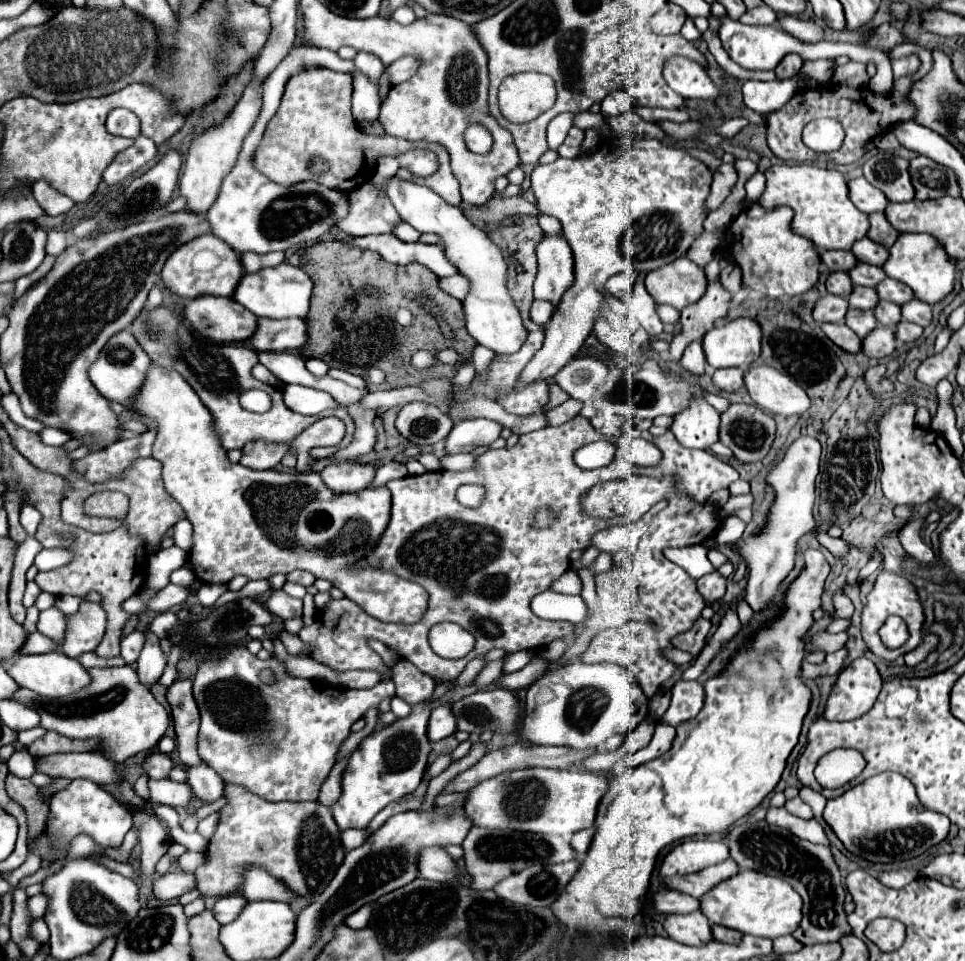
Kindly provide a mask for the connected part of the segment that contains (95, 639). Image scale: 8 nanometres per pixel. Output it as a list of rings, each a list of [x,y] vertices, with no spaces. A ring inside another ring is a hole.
[[[83,603],[75,615],[69,615],[63,653],[79,657],[81,653],[95,651],[103,641],[107,629],[107,615],[101,605]]]

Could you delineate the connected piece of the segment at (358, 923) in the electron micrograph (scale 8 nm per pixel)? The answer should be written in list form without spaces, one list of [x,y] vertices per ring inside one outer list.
[[[371,905],[361,907],[359,911],[355,911],[355,915],[349,915],[349,917],[347,917],[347,925],[353,927],[353,929],[363,929],[363,927],[369,925],[371,913],[373,913],[373,907],[371,907]]]

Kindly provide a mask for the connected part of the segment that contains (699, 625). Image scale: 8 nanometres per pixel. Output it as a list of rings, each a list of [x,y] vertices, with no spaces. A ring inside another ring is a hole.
[[[701,617],[699,621],[693,623],[691,631],[685,631],[683,635],[675,635],[675,639],[671,639],[671,643],[673,643],[673,647],[677,647],[681,651],[697,655],[703,649],[703,639],[709,629],[711,629],[711,621]]]

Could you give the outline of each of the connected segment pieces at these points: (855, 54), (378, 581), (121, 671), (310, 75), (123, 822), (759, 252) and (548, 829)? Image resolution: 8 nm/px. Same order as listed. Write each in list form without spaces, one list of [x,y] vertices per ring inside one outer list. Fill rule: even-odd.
[[[725,17],[721,21],[721,29],[719,29],[719,37],[721,43],[725,47],[725,51],[731,55],[731,59],[735,63],[739,63],[743,69],[751,69],[751,71],[767,71],[767,69],[775,69],[779,65],[779,61],[789,55],[789,53],[797,53],[801,55],[803,61],[817,61],[819,59],[827,59],[827,57],[839,57],[839,55],[851,55],[853,61],[861,61],[861,63],[869,63],[875,61],[877,72],[868,83],[869,89],[875,93],[887,93],[891,88],[893,81],[893,72],[891,61],[887,59],[887,55],[879,49],[871,49],[871,47],[863,47],[863,45],[849,45],[849,43],[805,43],[795,39],[793,35],[789,35],[787,31],[783,31],[777,25],[765,25],[765,27],[755,27],[755,25],[743,25],[739,21],[733,21],[729,17]]]
[[[151,363],[149,371],[147,371],[147,381],[143,381],[143,387],[139,389],[139,395],[135,395],[135,407],[139,407],[139,413],[143,413],[145,417],[157,421],[157,427],[159,427],[159,437],[153,445],[153,457],[159,459],[163,463],[163,481],[165,481],[165,489],[167,493],[179,501],[179,505],[185,509],[187,513],[187,519],[191,521],[193,525],[193,551],[189,553],[189,561],[193,565],[193,571],[195,571],[195,577],[205,581],[205,583],[227,583],[231,581],[233,577],[237,575],[245,575],[249,579],[267,579],[275,573],[291,573],[295,569],[303,569],[303,571],[311,571],[315,577],[323,577],[323,579],[329,579],[337,589],[341,589],[345,593],[347,585],[355,587],[357,591],[369,591],[371,593],[371,599],[351,599],[355,601],[367,615],[379,619],[379,621],[385,621],[385,623],[405,623],[405,625],[413,625],[417,623],[425,611],[427,611],[427,601],[425,601],[425,589],[421,585],[415,585],[411,581],[403,581],[395,575],[391,575],[389,571],[383,571],[379,569],[379,575],[369,575],[369,569],[361,571],[359,575],[351,575],[351,571],[347,569],[351,563],[355,563],[357,559],[361,559],[365,553],[371,551],[371,547],[375,547],[377,539],[381,537],[381,533],[385,531],[387,523],[389,523],[389,511],[391,511],[391,493],[387,491],[387,487],[371,487],[371,489],[361,489],[357,493],[335,493],[331,491],[329,487],[325,487],[323,479],[319,477],[319,473],[309,473],[309,475],[283,475],[283,473],[275,473],[275,471],[251,471],[239,463],[231,463],[227,459],[227,453],[225,449],[221,447],[219,439],[215,437],[215,431],[211,429],[211,423],[213,423],[213,417],[211,413],[207,411],[207,407],[201,403],[201,399],[197,397],[197,393],[191,389],[191,385],[183,379],[183,375],[179,375],[177,371],[171,371],[171,369],[165,369],[157,363]]]
[[[129,665],[103,669],[93,667],[89,669],[89,675],[91,683],[87,687],[63,699],[45,699],[29,689],[19,689],[13,699],[33,707],[41,717],[43,729],[57,731],[71,739],[101,737],[103,747],[109,747],[113,751],[105,755],[115,763],[123,763],[125,759],[155,747],[169,725],[169,713],[155,701],[151,689],[139,683],[137,671]]]
[[[307,67],[299,71],[299,75],[293,75],[287,81],[277,112],[266,125],[263,139],[255,152],[255,168],[271,181],[283,185],[295,185],[307,179],[315,179],[317,183],[323,183],[327,187],[349,191],[349,187],[359,185],[359,179],[363,183],[363,171],[365,175],[373,173],[377,161],[383,155],[397,157],[409,149],[423,147],[435,151],[439,157],[439,169],[431,177],[423,179],[423,185],[431,187],[449,205],[457,207],[461,203],[459,181],[451,173],[447,149],[439,143],[407,141],[387,135],[367,135],[363,129],[359,129],[357,121],[351,115],[351,91],[353,85],[349,73],[337,73],[325,67]],[[315,155],[331,163],[331,169],[327,173],[311,175],[307,171],[307,163]]]
[[[73,779],[67,789],[61,789],[51,799],[51,811],[49,811],[49,831],[57,837],[57,853],[59,849],[65,851],[63,857],[67,857],[67,849],[71,839],[77,833],[87,833],[93,837],[93,841],[101,847],[119,847],[123,843],[125,833],[131,829],[133,819],[131,811],[127,807],[119,805],[111,793],[107,793],[97,783],[85,781],[85,779]]]
[[[759,205],[741,212],[727,229],[727,245],[731,259],[741,270],[741,285],[759,291],[763,297],[795,297],[811,289],[819,279],[819,255],[809,239],[799,237],[789,231],[793,211],[789,207],[777,207],[775,211],[765,211]]]
[[[529,767],[509,773],[499,773],[469,791],[465,801],[467,817],[473,819],[473,825],[491,827],[491,829],[511,829],[511,831],[531,831],[531,833],[549,833],[549,835],[563,835],[569,837],[581,829],[587,829],[595,821],[597,805],[607,791],[607,782],[611,778],[595,775],[589,771],[575,771],[575,769],[543,769],[543,767]]]

